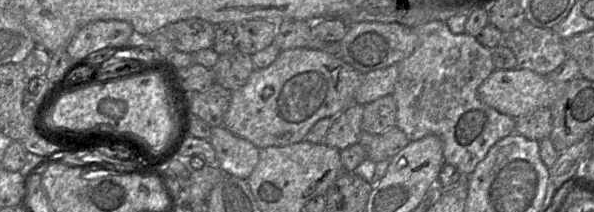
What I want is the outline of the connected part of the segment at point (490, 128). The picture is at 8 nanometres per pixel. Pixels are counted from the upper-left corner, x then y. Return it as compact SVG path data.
M435 20L414 27L417 47L406 59L398 63L399 75L392 95L397 105L396 126L410 141L426 135L436 135L443 145L445 164L455 166L461 174L470 175L488 150L502 138L515 132L515 119L483 103L477 94L478 87L495 70L492 50L481 45L476 37L453 34L446 22Z

